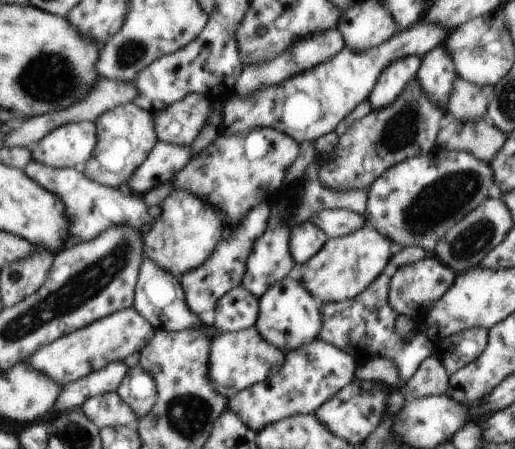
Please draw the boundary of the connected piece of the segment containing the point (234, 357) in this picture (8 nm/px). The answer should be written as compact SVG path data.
M254 326L238 331L217 331L210 338L211 348L208 350L208 381L213 390L224 396L227 400L280 372L284 364L284 354L265 342L263 336Z

